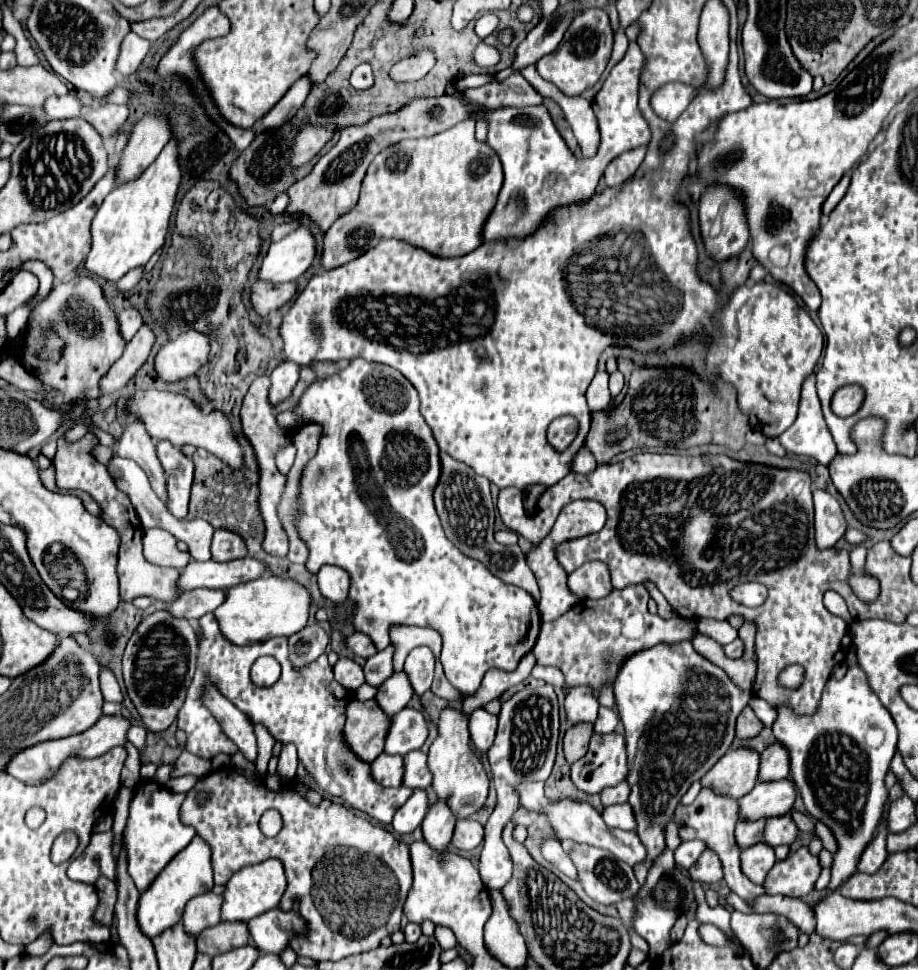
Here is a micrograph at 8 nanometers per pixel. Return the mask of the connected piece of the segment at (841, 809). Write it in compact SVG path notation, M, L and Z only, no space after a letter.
M855 650L847 652L845 662L849 664L847 674L841 680L829 678L829 682L825 684L817 714L801 716L801 714L795 714L789 706L779 706L779 718L773 724L775 738L781 744L785 744L791 752L791 778L799 786L807 812L823 820L833 830L839 842L839 850L835 852L835 858L833 858L833 874L831 874L829 888L841 886L841 882L855 872L859 854L875 836L877 824L883 814L883 804L889 796L885 788L885 772L889 770L889 762L897 748L895 722L891 714L887 712L887 708L879 702L877 694L871 690L865 678L867 674L863 674L861 666L857 666Z

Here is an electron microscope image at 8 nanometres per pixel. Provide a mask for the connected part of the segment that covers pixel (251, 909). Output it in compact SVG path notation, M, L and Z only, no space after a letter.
M273 858L273 860L265 860L265 862L259 862L255 866L247 866L243 870L239 870L237 874L231 876L231 880L227 882L227 890L223 892L223 920L229 920L229 922L235 922L235 920L245 920L249 922L251 918L267 912L267 910L273 910L279 906L281 898L283 898L283 890L287 888L287 878L285 878L285 870L283 870L283 864Z

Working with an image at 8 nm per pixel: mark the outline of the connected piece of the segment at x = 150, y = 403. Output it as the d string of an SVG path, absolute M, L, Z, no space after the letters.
M147 390L143 398L131 396L131 400L127 402L127 410L145 422L145 428L153 438L167 438L177 448L193 444L197 448L205 448L207 452L215 454L233 470L243 468L243 446L235 438L231 420L221 410L203 412L187 396L173 394L173 392L161 392L161 390Z

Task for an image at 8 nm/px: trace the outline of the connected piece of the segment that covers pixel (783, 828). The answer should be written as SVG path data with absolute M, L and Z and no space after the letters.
M783 814L779 818L767 818L763 840L769 846L779 846L779 844L791 846L797 840L797 834L799 834L799 828L795 826L791 814Z

